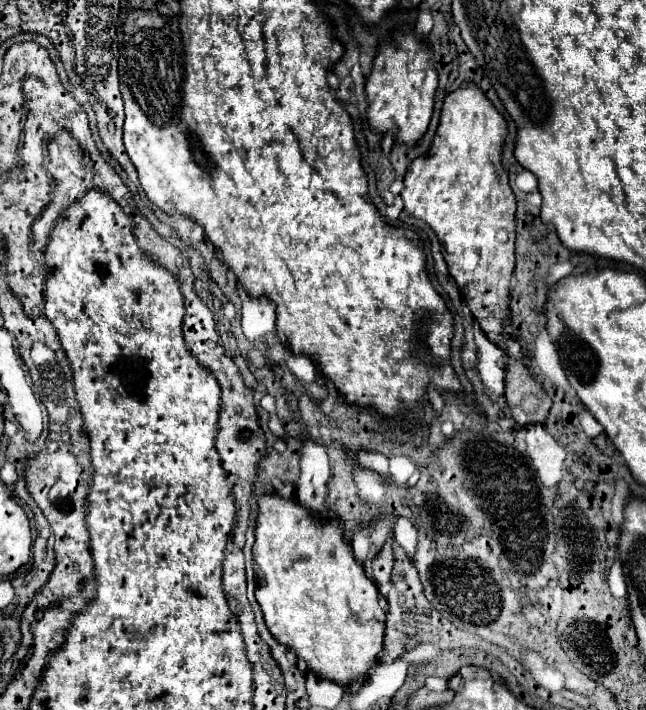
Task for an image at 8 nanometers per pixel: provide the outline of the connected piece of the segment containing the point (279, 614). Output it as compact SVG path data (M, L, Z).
M278 494L262 496L258 500L258 510L254 544L256 600L262 608L270 634L276 642L294 650L296 658L302 658L308 664L308 670L322 680L332 680L342 688L350 688L356 680L368 678L370 668L376 666L378 654L382 652L386 612L378 604L378 590L374 582L364 574L364 568L356 564L352 546L342 536L340 522L330 518L322 524L294 498L284 500Z

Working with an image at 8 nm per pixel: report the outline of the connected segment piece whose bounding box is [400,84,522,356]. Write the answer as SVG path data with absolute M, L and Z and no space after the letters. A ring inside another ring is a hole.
M476 84L460 86L444 98L440 124L432 138L430 150L426 156L418 156L412 160L400 196L406 202L406 210L414 218L430 224L430 228L436 232L448 270L464 292L468 308L478 320L480 328L484 328L486 336L496 342L508 356L522 356L520 344L508 340L508 334L502 334L502 322L510 314L510 276L514 270L516 240L516 198L508 184L508 172L502 166L502 148L506 134L506 118L494 108L494 104L484 96L484 92Z

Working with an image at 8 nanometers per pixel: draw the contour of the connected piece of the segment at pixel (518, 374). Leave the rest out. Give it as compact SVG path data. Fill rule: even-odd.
M510 358L506 366L506 392L504 392L512 416L518 424L544 422L552 406L542 384L530 374L524 358Z

